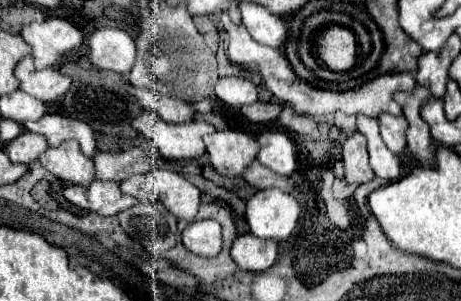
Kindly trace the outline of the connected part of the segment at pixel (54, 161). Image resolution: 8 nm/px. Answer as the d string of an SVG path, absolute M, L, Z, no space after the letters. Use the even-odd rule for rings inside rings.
M67 141L61 147L49 147L39 157L39 163L61 181L87 185L95 179L93 161L79 151L75 141Z

